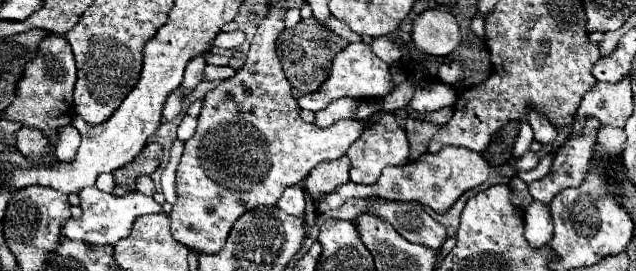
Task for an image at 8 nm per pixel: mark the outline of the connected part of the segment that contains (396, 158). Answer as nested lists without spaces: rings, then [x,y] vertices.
[[[388,113],[388,115],[382,115],[376,119],[376,123],[366,129],[362,133],[360,139],[356,139],[356,143],[348,149],[348,159],[352,163],[352,169],[350,169],[350,181],[354,183],[362,183],[362,185],[370,185],[370,183],[376,183],[376,179],[380,177],[382,169],[384,167],[400,167],[400,165],[406,165],[408,163],[408,155],[410,155],[410,143],[406,139],[406,133],[404,129],[396,123],[394,115]]]

